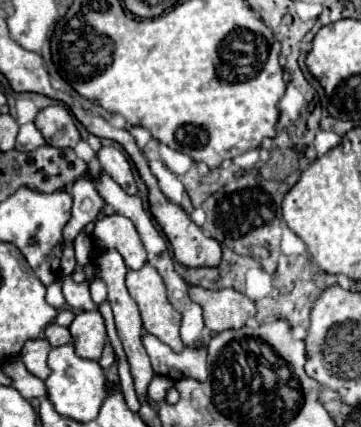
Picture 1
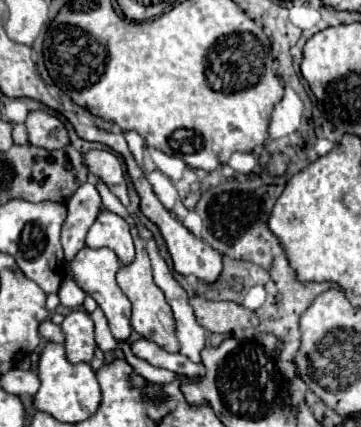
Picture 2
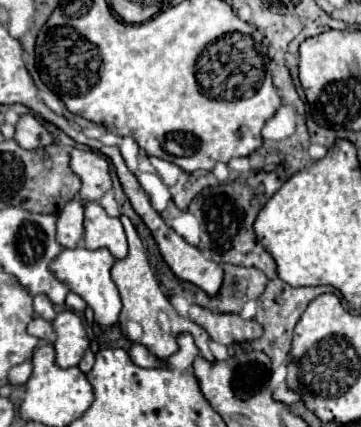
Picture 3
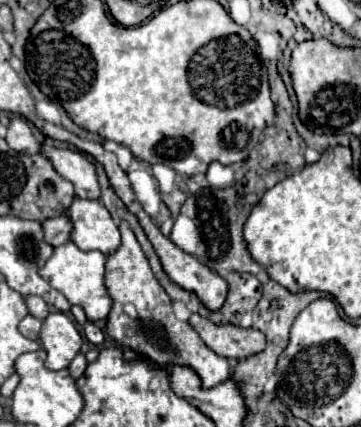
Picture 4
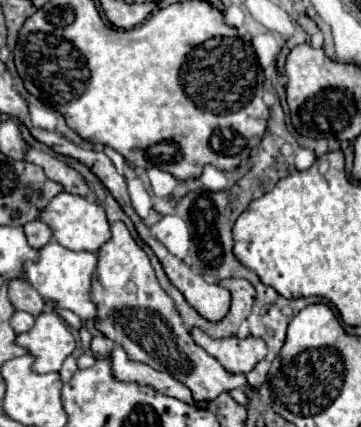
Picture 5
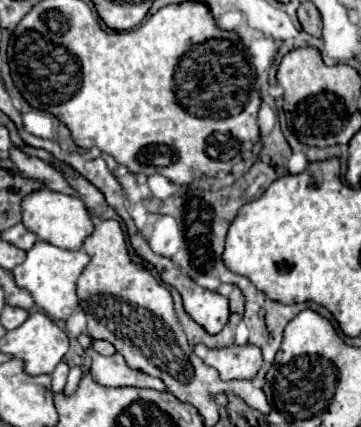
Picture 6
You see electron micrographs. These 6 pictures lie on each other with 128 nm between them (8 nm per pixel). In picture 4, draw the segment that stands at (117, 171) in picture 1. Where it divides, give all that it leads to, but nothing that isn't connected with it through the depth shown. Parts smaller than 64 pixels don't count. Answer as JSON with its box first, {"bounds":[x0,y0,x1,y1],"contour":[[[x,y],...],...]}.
{"bounds":[42,148,100,200],"contour":[[[52,148],[52,150],[42,150],[42,154],[46,154],[52,160],[60,176],[64,176],[74,184],[78,198],[90,198],[90,200],[100,198],[96,168],[82,152],[70,148]]]}

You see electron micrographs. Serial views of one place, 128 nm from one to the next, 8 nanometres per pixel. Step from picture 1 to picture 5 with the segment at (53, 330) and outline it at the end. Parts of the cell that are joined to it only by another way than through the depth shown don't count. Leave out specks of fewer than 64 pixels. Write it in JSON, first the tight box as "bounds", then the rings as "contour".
{"bounds":[10,312,36,334],"contour":[[[16,312],[16,314],[12,316],[12,320],[10,320],[12,328],[16,330],[16,334],[20,334],[20,332],[28,332],[28,328],[32,328],[34,322],[36,322],[34,316],[28,314],[28,312]]]}

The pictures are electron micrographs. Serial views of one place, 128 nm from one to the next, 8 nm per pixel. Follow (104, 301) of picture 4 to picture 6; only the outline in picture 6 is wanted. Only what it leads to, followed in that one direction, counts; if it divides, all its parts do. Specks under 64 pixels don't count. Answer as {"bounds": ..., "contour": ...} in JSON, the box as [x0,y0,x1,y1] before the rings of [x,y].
{"bounds":[12,240,90,320],"contour":[[[38,240],[34,244],[32,250],[28,250],[28,256],[22,264],[18,264],[12,274],[14,274],[14,280],[20,288],[26,288],[36,306],[40,306],[50,318],[54,320],[66,320],[70,316],[70,312],[80,312],[80,300],[76,296],[76,280],[80,276],[80,272],[86,268],[90,256],[76,250],[64,250],[64,248],[58,248],[54,244],[48,244],[44,240]]]}

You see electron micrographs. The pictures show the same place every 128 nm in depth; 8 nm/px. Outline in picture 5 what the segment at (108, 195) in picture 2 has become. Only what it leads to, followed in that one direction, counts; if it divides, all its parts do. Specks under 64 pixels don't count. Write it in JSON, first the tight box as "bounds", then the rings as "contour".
{"bounds":[92,222,246,400],"contour":[[[124,222],[112,224],[112,240],[98,252],[92,300],[98,306],[96,330],[120,344],[130,360],[170,372],[174,378],[184,382],[192,390],[194,400],[216,400],[224,390],[246,386],[244,374],[224,372],[224,366],[192,340],[174,300],[158,284],[146,252],[130,236]]]}

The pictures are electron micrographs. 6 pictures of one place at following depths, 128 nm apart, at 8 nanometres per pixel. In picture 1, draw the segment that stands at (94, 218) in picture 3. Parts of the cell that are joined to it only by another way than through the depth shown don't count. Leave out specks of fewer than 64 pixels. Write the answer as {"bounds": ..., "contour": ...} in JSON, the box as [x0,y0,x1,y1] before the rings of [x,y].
{"bounds":[94,214,148,270],"contour":[[[110,214],[98,220],[94,238],[98,246],[116,248],[130,270],[140,270],[148,262],[148,254],[144,252],[144,244],[140,244],[134,224],[120,214]]]}

